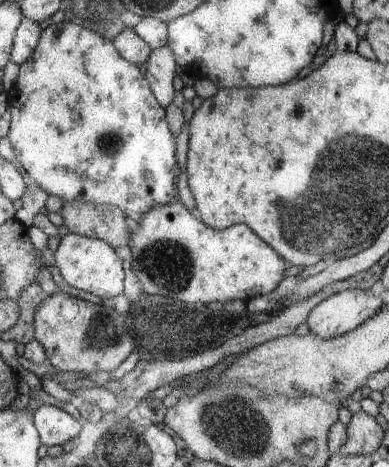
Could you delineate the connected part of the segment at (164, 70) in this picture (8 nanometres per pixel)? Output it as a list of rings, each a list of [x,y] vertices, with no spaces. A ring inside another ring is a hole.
[[[165,45],[163,48],[155,49],[151,52],[151,57],[147,59],[146,78],[150,82],[151,90],[158,98],[158,102],[164,108],[172,103],[174,98],[174,86],[172,80],[176,76],[175,54]]]

